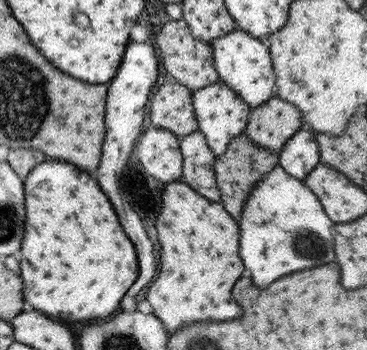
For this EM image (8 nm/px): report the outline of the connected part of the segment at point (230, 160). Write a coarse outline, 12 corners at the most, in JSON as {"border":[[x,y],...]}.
{"border":[[244,134],[214,158],[219,202],[235,221],[278,155]]}

